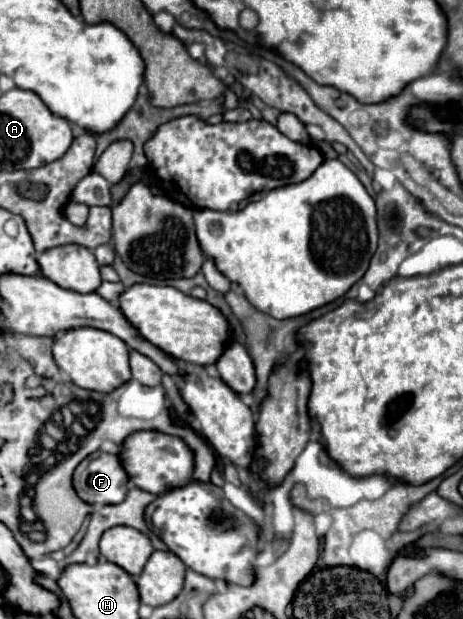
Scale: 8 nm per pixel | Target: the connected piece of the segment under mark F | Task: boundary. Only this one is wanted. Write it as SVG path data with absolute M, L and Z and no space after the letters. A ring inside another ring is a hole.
M103 451L83 459L73 473L77 495L91 505L121 503L127 495L127 481L121 457Z

